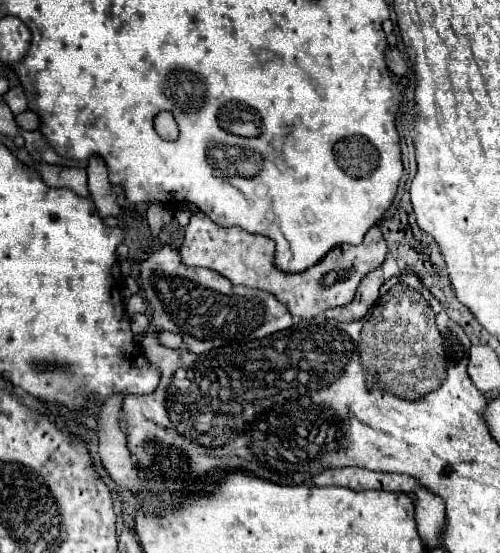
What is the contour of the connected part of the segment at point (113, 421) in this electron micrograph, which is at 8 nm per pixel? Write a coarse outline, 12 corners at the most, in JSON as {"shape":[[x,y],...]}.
{"shape":[[121,395],[103,401],[99,457],[115,483],[139,495],[145,483],[117,427]]}

